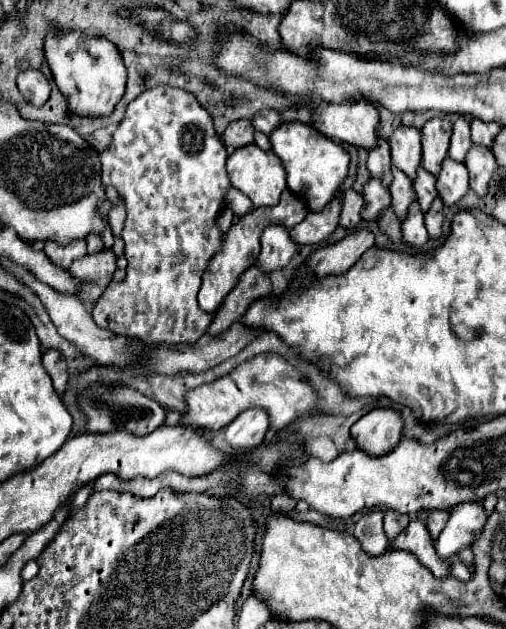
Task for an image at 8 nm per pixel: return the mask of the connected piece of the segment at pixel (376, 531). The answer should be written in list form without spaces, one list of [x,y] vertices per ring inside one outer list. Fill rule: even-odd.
[[[382,511],[366,513],[354,527],[354,537],[360,541],[366,553],[378,555],[388,549],[388,537],[382,529]]]

